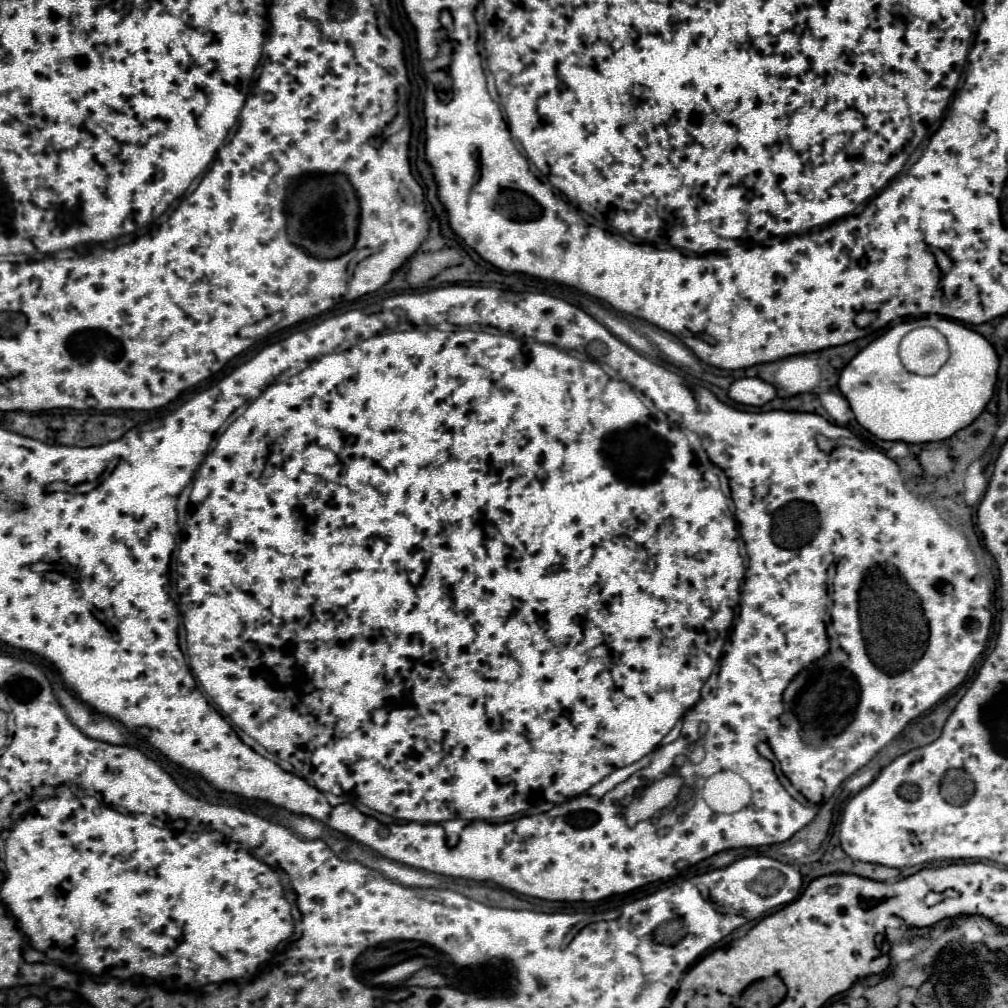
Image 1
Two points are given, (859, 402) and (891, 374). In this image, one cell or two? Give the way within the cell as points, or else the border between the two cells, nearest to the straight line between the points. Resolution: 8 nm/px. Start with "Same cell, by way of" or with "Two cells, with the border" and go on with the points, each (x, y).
Same cell, by way of (878, 389)

